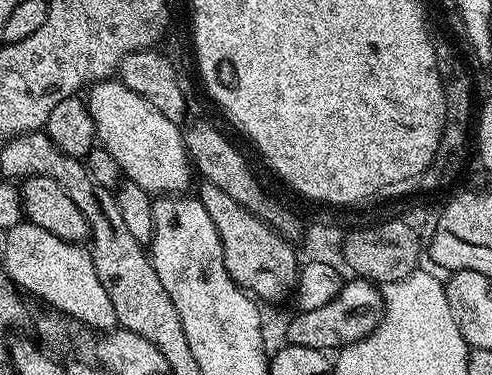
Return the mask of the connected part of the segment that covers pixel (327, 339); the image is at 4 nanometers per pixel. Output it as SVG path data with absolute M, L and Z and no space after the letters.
M351 278L339 289L333 302L325 302L325 306L317 310L296 311L295 317L287 324L287 344L309 346L319 352L330 353L332 350L347 348L364 340L375 331L376 326L383 320L383 294L370 280Z

